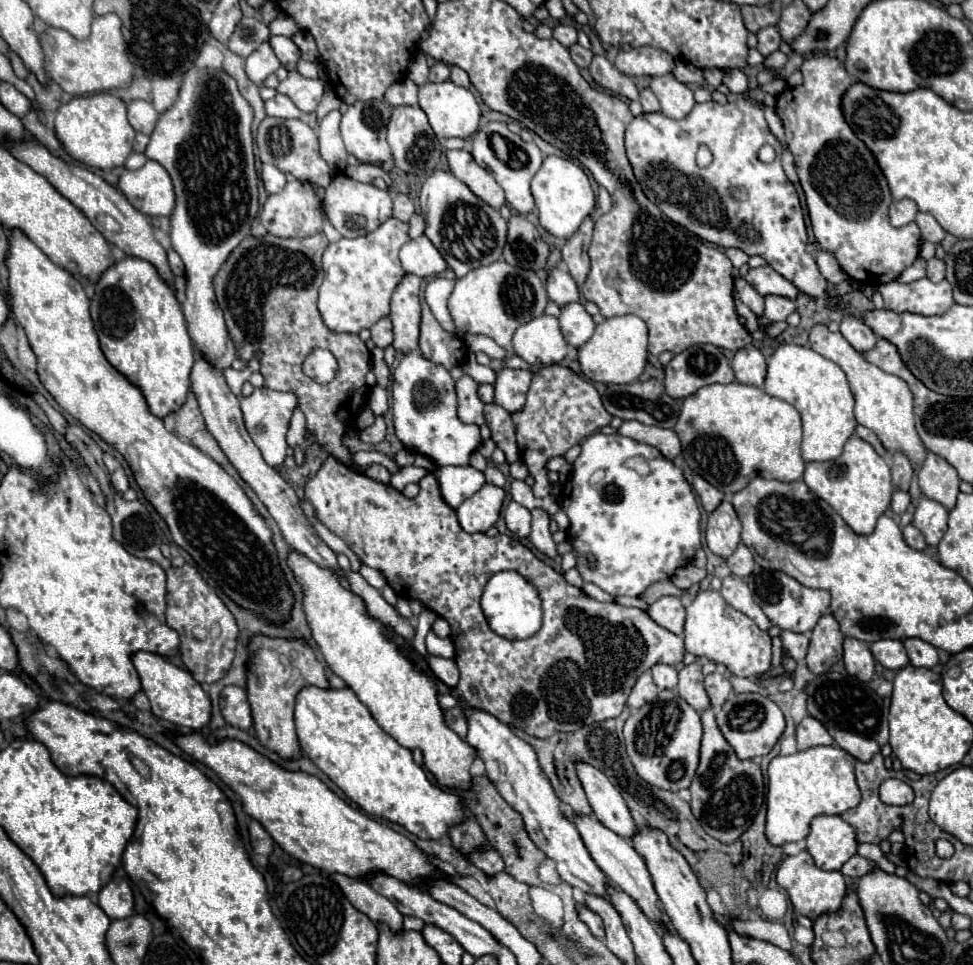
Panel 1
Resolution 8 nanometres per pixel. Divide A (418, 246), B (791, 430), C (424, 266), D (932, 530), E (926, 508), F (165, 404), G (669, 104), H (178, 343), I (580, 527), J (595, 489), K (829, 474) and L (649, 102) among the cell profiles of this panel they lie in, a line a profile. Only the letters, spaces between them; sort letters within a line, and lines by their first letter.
A C
B
D E
F H
G
I J
K
L

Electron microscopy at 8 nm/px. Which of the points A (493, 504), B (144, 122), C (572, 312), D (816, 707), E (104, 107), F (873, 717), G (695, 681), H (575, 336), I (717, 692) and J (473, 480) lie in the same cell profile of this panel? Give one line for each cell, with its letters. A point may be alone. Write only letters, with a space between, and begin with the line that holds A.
A
B
C H
D F
E
G
I
J

